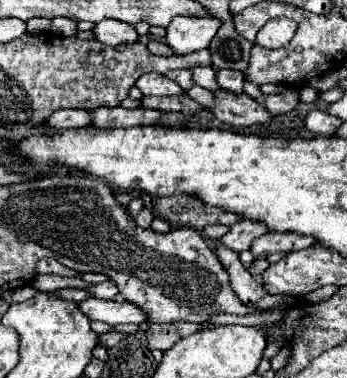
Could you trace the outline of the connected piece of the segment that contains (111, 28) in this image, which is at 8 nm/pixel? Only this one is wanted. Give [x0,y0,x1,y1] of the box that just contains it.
[92,21,138,47]

